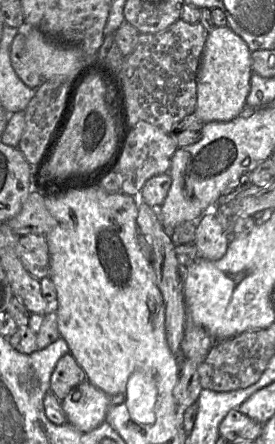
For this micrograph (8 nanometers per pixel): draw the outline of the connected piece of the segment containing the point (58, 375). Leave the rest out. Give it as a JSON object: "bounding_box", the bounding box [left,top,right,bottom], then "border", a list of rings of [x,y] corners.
{"bounding_box":[50,353,86,400],"border":[[[67,353],[58,360],[54,368],[50,379],[50,392],[63,400],[73,388],[85,380],[86,373],[72,354]]]}

